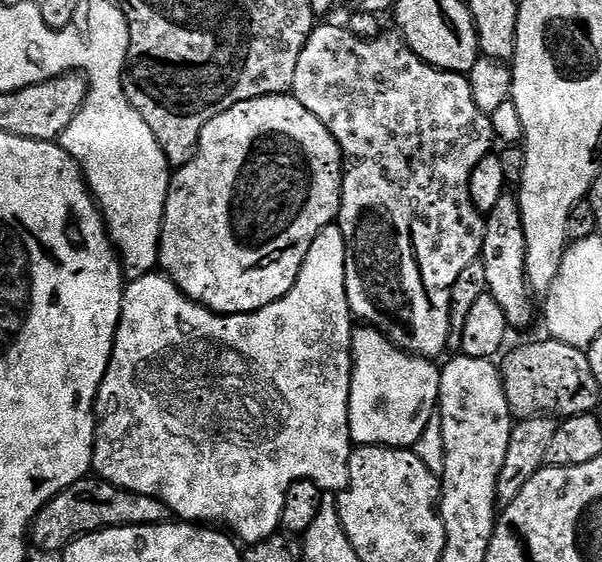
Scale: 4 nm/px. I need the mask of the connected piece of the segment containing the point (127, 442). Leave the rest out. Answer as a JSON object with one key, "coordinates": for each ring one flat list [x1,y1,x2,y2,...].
{"coordinates":[[337,225,321,229,313,245,309,245,309,253,305,253,305,261,293,289,289,289,289,293,277,302,248,315,218,315,185,297,177,285,173,285,173,281,169,281,162,273,130,280,123,289,121,317,109,369,99,386,99,397,95,400,97,422,91,458,94,474,107,483,124,487,133,493,157,497,171,510,172,516,180,520,196,525,222,525,244,544,260,543,269,538,280,530,281,509,285,509,285,493,289,485,299,479,308,479,324,492,338,493,349,481,349,461,353,450,349,429,352,330,353,316,345,293,345,237]]}

